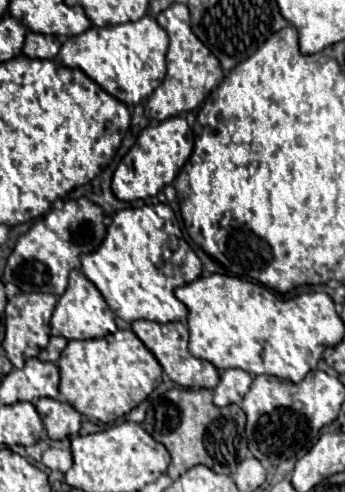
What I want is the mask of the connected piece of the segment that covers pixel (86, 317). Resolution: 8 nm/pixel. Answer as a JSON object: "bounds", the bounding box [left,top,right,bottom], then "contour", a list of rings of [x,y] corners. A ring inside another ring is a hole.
{"bounds":[51,270,115,340],"contour":[[[73,270],[69,274],[69,286],[65,294],[59,298],[51,318],[51,336],[63,336],[67,340],[89,340],[103,338],[107,334],[113,334],[115,330],[115,314],[103,300],[101,292],[95,288],[93,282],[87,280],[87,276],[81,270]]]}

